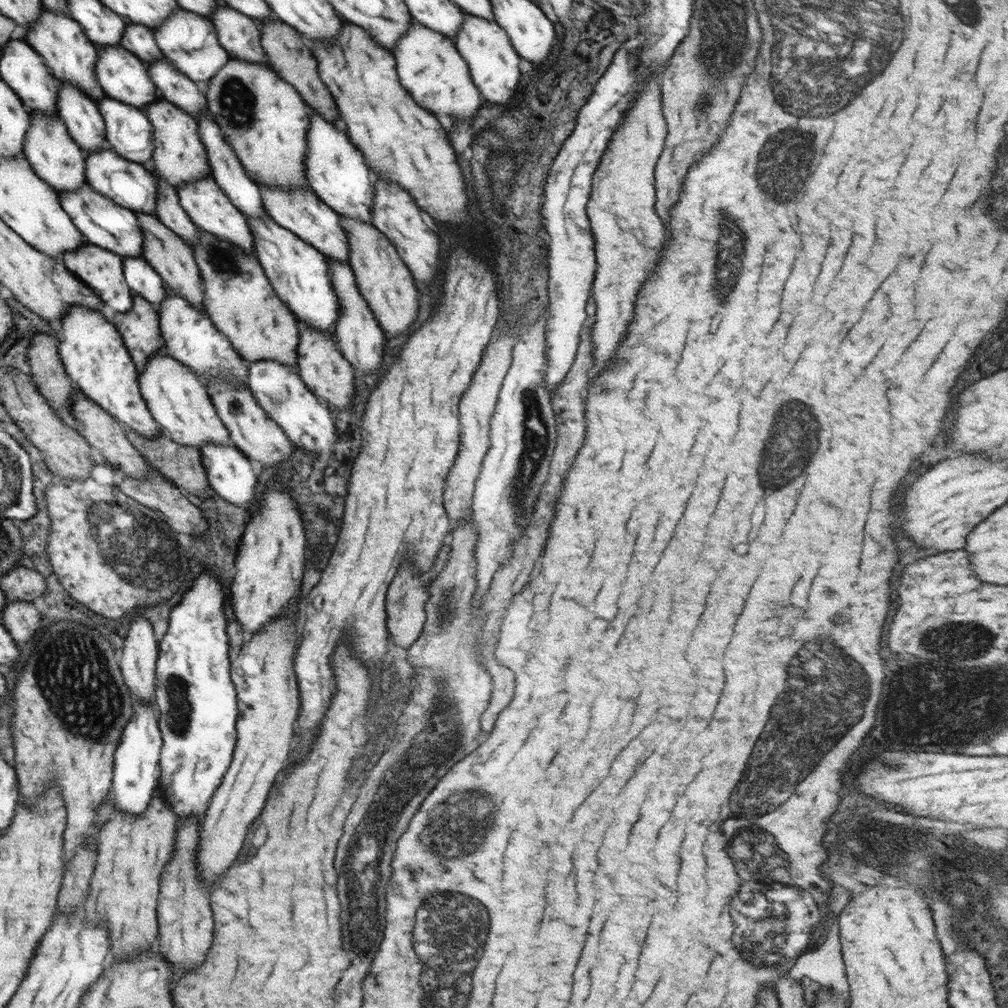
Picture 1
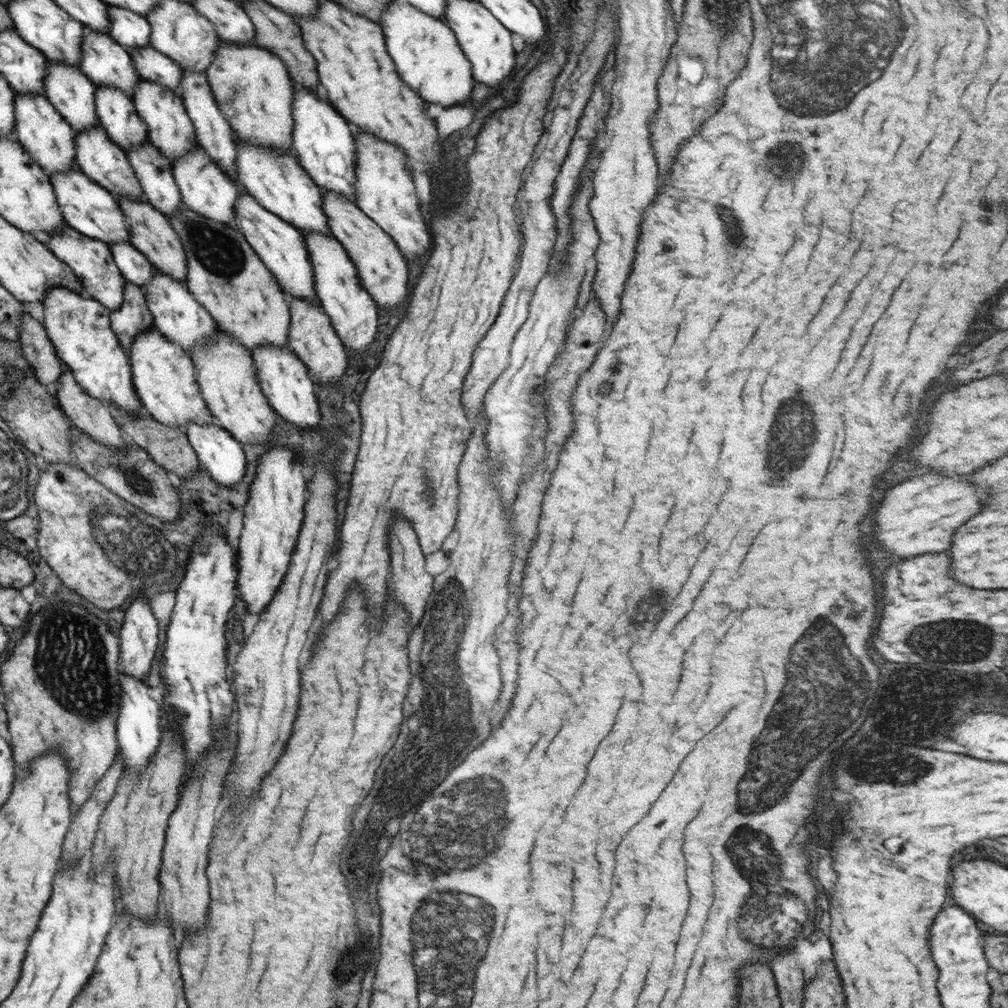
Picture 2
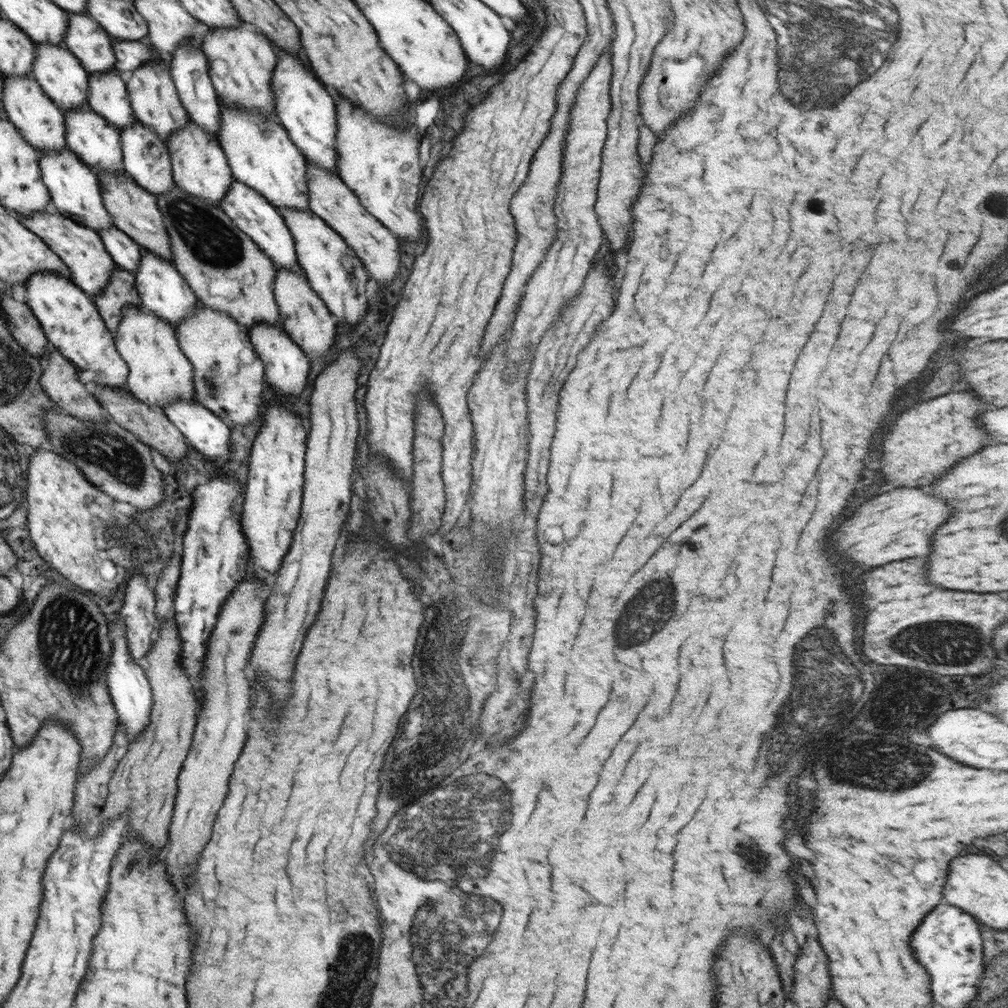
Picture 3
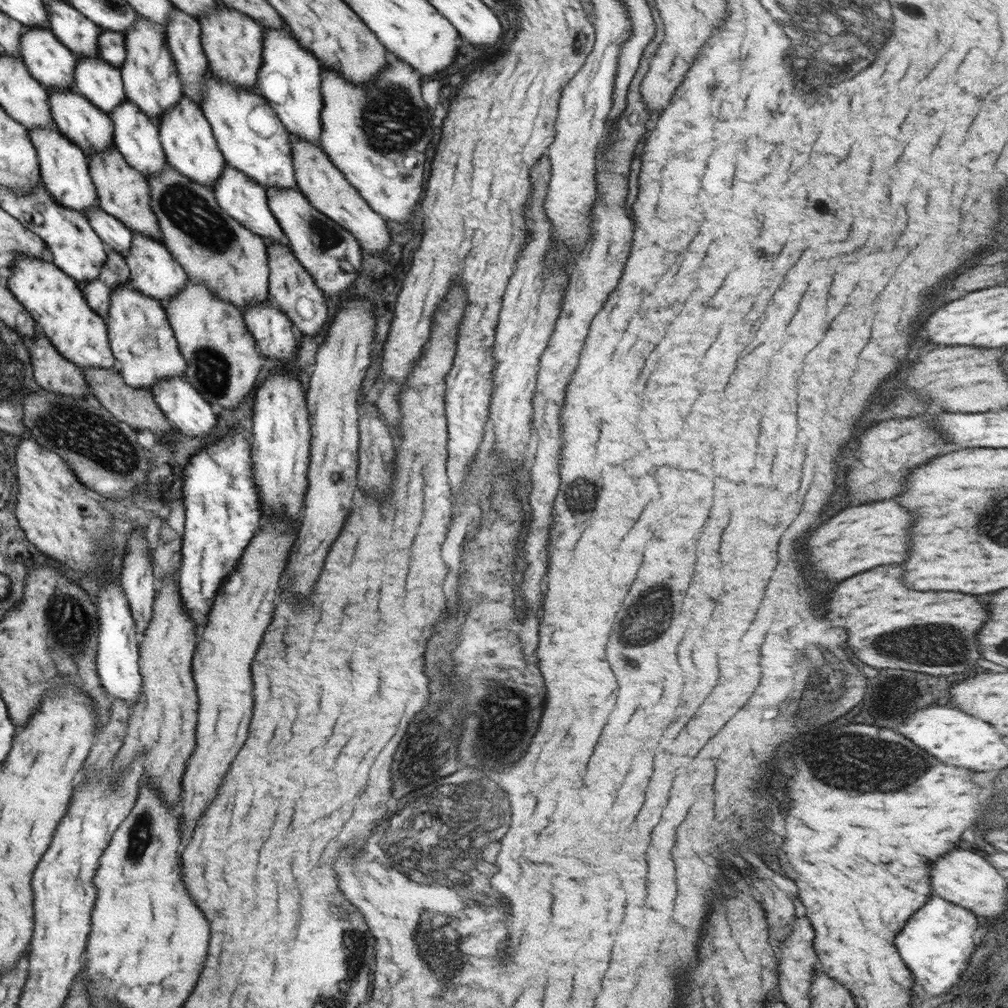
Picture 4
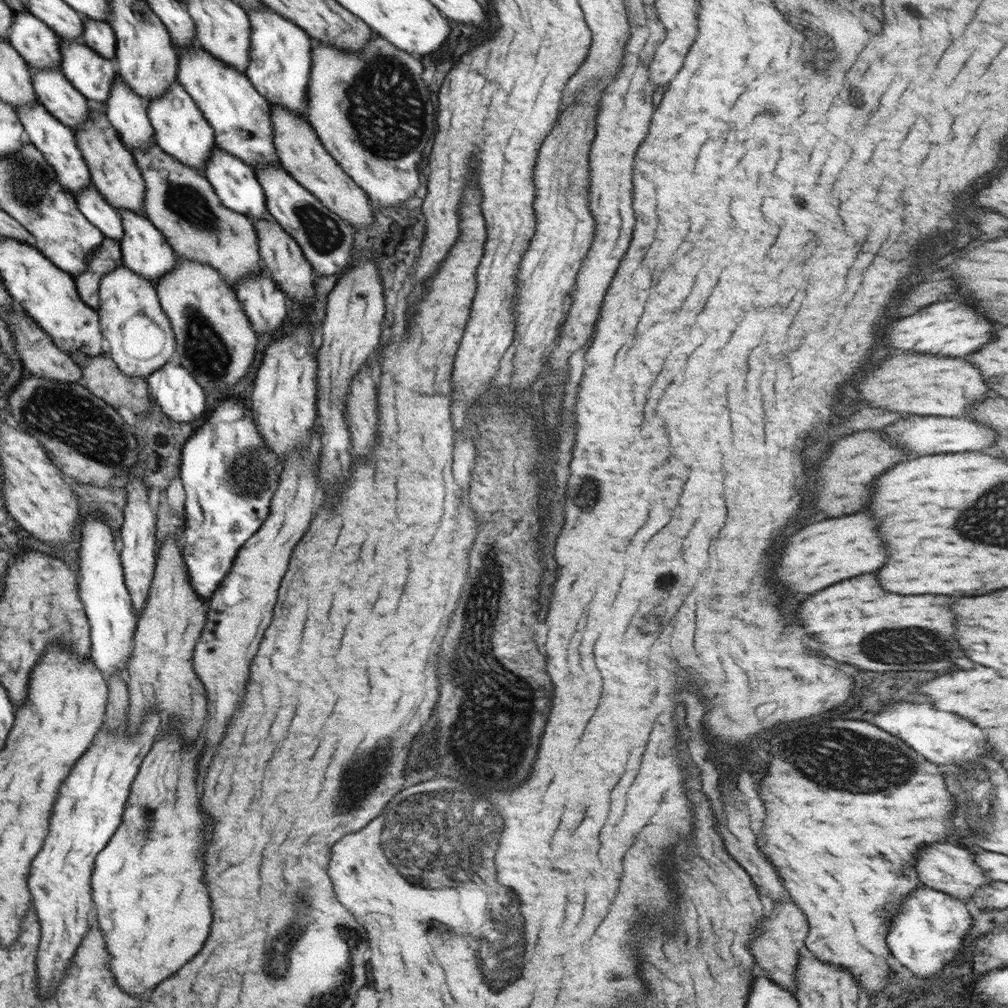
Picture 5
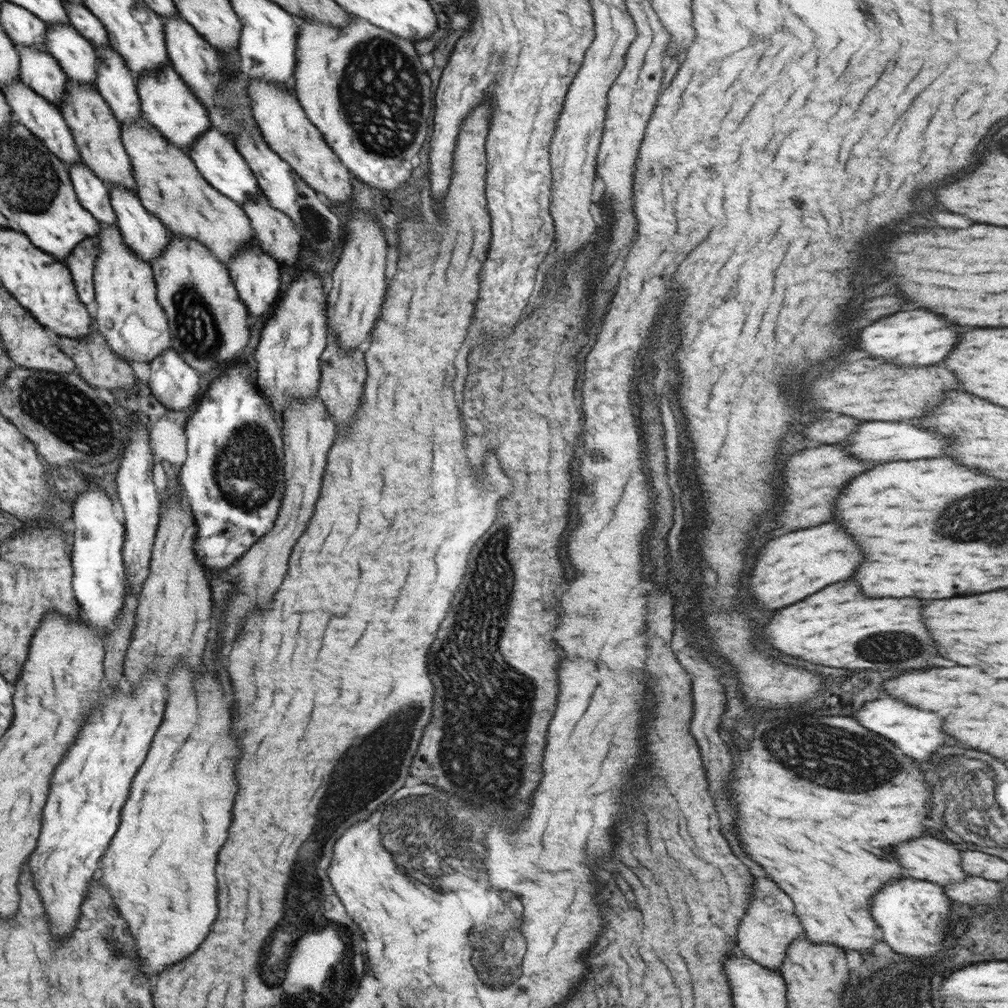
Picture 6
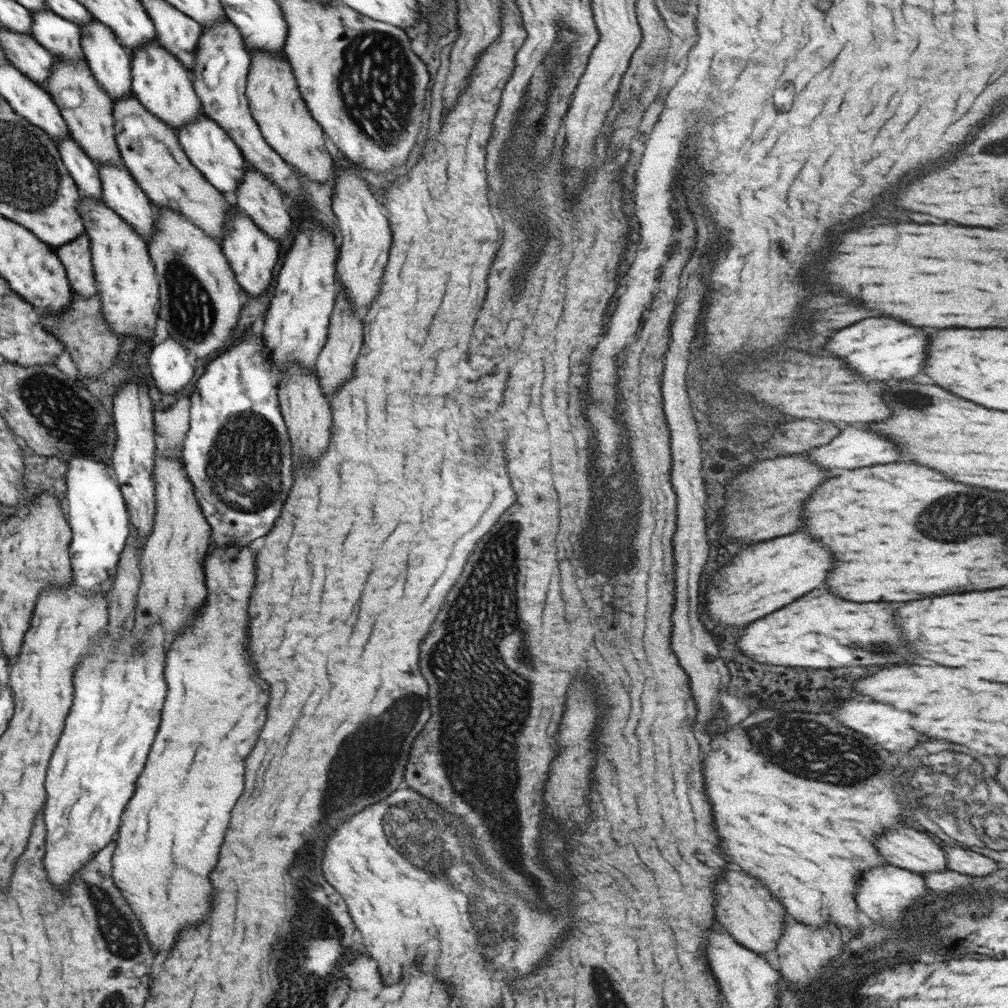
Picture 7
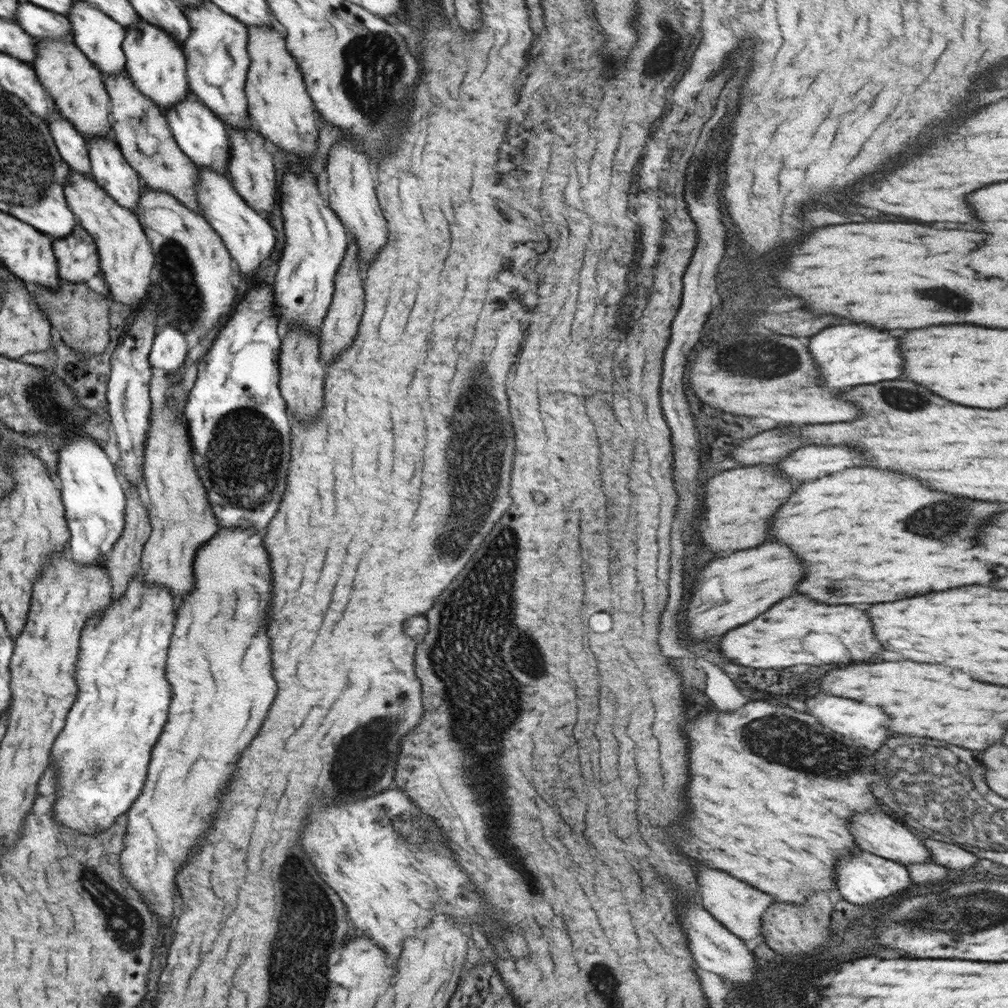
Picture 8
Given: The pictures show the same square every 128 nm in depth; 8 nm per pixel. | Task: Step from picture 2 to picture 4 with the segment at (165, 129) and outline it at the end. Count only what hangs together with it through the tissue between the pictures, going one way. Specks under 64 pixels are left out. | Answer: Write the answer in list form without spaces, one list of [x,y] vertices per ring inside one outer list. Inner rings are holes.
[[[137,12],[136,25],[124,32],[124,35],[126,62],[120,66],[120,72],[127,100],[134,102],[144,114],[156,121],[179,105],[183,98],[183,83],[180,82],[179,70],[171,54],[165,28],[148,21]]]

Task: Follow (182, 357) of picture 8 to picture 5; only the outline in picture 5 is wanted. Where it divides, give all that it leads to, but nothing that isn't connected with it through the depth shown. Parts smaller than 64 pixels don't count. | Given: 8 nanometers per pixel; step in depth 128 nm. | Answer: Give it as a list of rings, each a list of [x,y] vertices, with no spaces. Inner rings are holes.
[[[168,363],[146,378],[152,402],[172,421],[188,424],[206,416],[207,394],[180,364]]]

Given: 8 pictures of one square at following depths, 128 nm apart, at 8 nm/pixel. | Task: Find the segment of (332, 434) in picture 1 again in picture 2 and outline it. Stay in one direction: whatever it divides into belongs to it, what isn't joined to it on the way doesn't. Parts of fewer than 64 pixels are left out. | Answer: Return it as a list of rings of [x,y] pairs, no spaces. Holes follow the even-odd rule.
[[[264,344],[254,348],[252,358],[255,362],[255,374],[263,396],[268,404],[275,410],[282,419],[300,428],[310,430],[322,430],[322,412],[320,412],[319,399],[315,394],[315,384],[305,368],[305,365],[298,359],[292,350],[287,346],[276,348],[272,344]]]

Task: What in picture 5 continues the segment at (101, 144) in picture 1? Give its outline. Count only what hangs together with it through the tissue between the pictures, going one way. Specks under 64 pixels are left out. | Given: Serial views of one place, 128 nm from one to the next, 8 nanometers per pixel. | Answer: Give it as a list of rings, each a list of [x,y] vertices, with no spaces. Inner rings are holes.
[[[15,12],[7,40],[26,60],[30,69],[61,69],[63,54],[60,53],[60,36],[30,12]]]

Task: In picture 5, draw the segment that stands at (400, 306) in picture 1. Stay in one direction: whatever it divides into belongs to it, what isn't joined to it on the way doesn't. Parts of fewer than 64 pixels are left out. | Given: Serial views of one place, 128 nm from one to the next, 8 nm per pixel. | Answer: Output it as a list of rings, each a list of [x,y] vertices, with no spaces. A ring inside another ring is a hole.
[[[270,104],[270,110],[274,125],[274,147],[281,166],[308,192],[314,194],[330,212],[340,216],[356,230],[368,230],[374,224],[374,216],[370,209],[373,203],[361,187],[342,170],[340,164],[328,154],[311,124],[278,104]]]

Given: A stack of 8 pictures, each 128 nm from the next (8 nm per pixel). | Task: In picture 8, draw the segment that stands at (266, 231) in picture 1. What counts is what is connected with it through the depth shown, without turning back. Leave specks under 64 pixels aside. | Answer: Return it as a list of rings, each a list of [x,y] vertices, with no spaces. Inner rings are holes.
[[[191,91],[188,92],[186,100],[182,100],[180,104],[172,106],[166,110],[168,122],[170,122],[172,134],[175,135],[175,141],[182,148],[184,154],[196,164],[198,168],[210,168],[212,172],[229,176],[228,164],[232,159],[231,136],[230,129],[227,124],[214,114],[208,106],[200,101]]]

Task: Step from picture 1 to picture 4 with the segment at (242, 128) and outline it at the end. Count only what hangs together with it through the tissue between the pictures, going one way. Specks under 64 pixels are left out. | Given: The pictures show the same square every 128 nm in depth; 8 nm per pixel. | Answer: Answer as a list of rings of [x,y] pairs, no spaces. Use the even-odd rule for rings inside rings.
[[[222,3],[214,13],[201,17],[198,22],[201,26],[201,44],[212,74],[224,82],[258,93],[264,28],[247,15]]]

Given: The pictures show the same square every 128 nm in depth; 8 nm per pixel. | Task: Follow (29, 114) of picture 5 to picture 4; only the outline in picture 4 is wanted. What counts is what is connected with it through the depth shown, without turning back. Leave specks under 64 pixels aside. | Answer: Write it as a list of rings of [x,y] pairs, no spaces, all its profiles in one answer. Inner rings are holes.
[[[34,128],[30,132],[39,156],[39,170],[44,180],[46,190],[52,194],[52,198],[60,206],[68,206],[72,210],[81,211],[86,215],[86,210],[98,207],[98,190],[94,183],[94,177],[90,172],[90,159],[80,146],[76,146],[66,135],[54,128]]]

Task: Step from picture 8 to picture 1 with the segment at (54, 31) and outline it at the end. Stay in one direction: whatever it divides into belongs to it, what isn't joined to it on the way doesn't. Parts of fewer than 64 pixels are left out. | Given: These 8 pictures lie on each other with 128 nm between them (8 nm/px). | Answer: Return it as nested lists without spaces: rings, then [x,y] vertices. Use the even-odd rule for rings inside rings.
[[[106,96],[97,103],[105,122],[105,140],[116,155],[146,165],[153,159],[152,123],[144,111]]]

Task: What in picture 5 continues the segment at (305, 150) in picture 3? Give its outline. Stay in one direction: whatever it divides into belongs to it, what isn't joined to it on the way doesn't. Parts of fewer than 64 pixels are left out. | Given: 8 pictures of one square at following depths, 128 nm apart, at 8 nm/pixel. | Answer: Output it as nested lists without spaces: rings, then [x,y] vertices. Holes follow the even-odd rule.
[[[269,8],[249,13],[251,26],[251,62],[245,75],[269,104],[278,104],[300,118],[308,114],[308,80],[312,70],[312,42],[305,30],[280,17]]]

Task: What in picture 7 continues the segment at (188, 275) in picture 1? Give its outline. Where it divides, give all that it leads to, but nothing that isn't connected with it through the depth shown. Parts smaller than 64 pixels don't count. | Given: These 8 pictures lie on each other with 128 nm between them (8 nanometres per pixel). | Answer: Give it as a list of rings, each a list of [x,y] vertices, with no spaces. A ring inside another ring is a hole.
[[[54,56],[54,66],[50,78],[45,83],[46,91],[59,105],[59,110],[67,121],[72,138],[84,153],[96,164],[124,166],[118,140],[114,140],[114,119],[110,96],[92,74],[86,60],[68,62]]]

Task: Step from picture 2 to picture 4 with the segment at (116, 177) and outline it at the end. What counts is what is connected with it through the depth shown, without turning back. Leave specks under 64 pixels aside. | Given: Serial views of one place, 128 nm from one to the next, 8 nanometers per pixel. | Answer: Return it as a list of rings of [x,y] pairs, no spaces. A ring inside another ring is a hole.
[[[47,90],[48,100],[50,101],[50,110],[52,117],[57,124],[58,130],[66,135],[76,146],[80,146],[83,152],[88,155],[102,153],[103,150],[110,150],[114,146],[114,125],[109,114],[102,112],[100,108],[96,108],[84,96],[74,92],[73,90]]]

